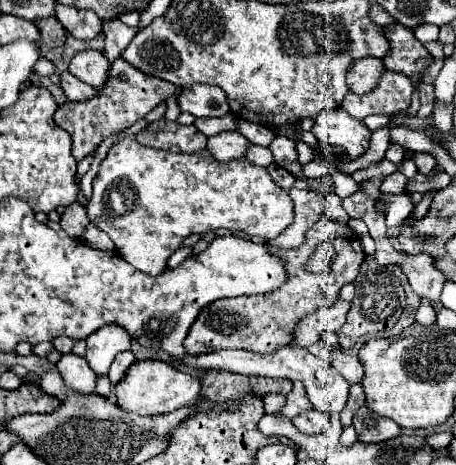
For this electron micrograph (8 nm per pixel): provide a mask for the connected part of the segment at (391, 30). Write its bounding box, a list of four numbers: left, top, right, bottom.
[383,22,433,82]

